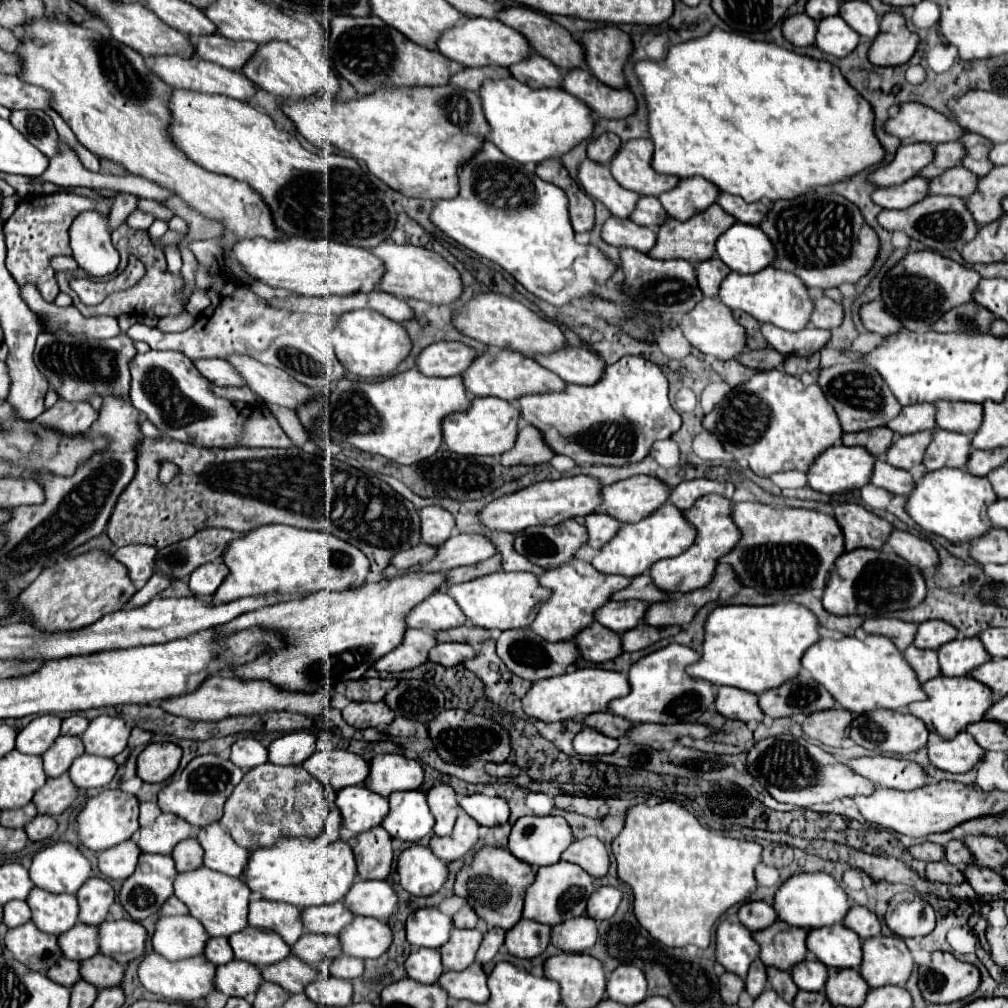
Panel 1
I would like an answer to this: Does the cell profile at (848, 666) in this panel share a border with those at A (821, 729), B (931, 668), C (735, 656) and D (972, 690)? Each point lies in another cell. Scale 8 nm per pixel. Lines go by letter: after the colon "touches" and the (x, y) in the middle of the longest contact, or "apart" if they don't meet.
A: touches (846, 709)
B: touches (911, 668)
C: touches (806, 650)
D: touches (918, 700)

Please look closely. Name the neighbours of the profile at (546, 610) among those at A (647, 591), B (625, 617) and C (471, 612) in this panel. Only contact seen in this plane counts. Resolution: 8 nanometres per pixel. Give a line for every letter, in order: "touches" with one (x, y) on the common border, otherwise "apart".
A: touches (619, 589)
B: touches (598, 608)
C: touches (542, 602)

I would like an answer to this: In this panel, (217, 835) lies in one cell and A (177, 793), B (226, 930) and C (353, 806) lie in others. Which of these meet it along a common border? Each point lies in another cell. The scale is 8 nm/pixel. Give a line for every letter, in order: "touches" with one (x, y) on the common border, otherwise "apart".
A: touches (209, 823)
B: touches (222, 872)
C: apart

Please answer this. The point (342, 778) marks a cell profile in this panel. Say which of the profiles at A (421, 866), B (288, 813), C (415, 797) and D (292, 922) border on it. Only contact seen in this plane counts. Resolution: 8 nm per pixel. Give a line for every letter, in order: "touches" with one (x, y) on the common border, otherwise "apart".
A: apart
B: touches (313, 775)
C: apart
D: apart

